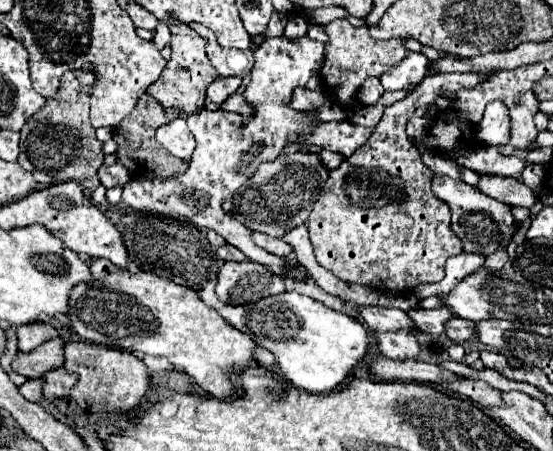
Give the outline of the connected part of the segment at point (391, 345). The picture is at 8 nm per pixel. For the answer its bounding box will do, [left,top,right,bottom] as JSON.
[374,330,420,360]

